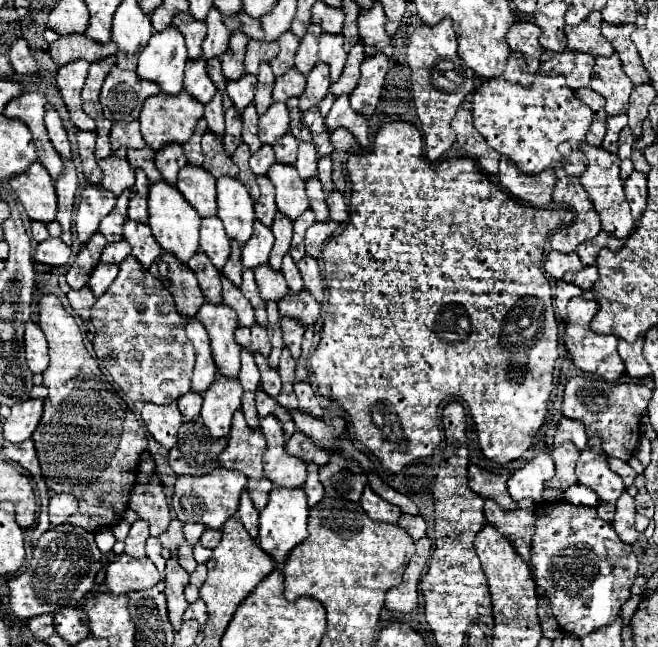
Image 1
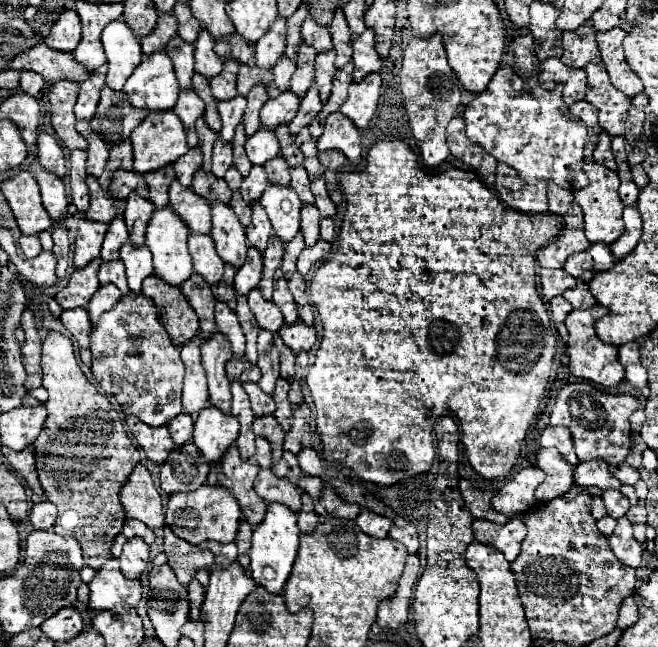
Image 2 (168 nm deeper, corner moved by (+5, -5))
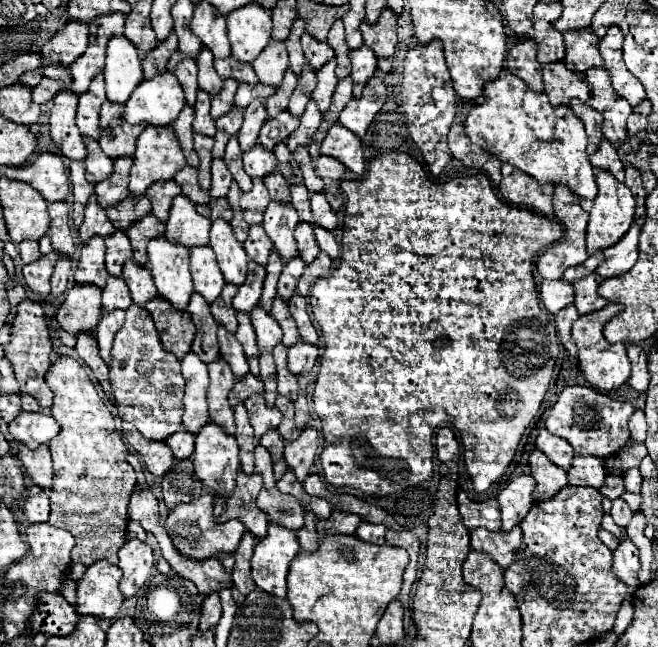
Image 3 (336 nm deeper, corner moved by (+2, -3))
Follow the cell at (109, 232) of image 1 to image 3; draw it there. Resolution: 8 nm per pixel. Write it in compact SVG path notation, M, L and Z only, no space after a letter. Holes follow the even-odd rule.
M118 230L110 234L110 238L106 238L104 244L106 244L106 270L110 276L120 276L124 262L132 258L130 240L126 234Z

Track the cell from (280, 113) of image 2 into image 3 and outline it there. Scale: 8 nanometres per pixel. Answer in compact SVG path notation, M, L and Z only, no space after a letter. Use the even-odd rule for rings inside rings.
M282 112L278 114L278 118L266 120L266 124L260 130L258 142L260 146L264 146L266 150L272 150L276 144L286 142L288 136L298 128L298 118L294 118L290 112Z

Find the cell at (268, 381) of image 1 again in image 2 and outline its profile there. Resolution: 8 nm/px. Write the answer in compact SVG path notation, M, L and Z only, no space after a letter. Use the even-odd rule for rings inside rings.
M245 382L243 384L245 392L249 394L251 400L251 408L255 412L255 416L265 416L265 414L273 414L275 412L275 402L269 394L265 394L257 384L253 382Z

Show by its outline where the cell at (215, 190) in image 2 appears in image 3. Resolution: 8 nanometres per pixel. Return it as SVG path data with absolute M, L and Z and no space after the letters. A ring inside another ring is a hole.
M226 198L212 200L212 202L208 204L208 210L210 210L210 220L222 218L222 220L230 222L230 218L232 218L232 208L228 206L228 200L226 200Z

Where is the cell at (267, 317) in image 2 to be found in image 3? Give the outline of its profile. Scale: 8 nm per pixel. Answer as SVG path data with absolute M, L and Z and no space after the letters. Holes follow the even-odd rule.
M256 306L250 314L252 318L252 326L256 330L256 342L258 342L258 350L262 352L272 352L274 346L280 342L282 338L282 330L278 324L274 324L274 320L270 318L268 312L264 312L260 306Z

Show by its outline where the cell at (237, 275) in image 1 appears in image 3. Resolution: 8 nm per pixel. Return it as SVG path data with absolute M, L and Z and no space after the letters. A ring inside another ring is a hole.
M216 300L212 306L210 306L210 310L212 310L212 316L214 316L214 320L218 322L218 324L222 324L228 332L236 332L236 326L238 326L238 322L236 322L236 312L234 312L234 308L224 308L222 306L222 300Z

